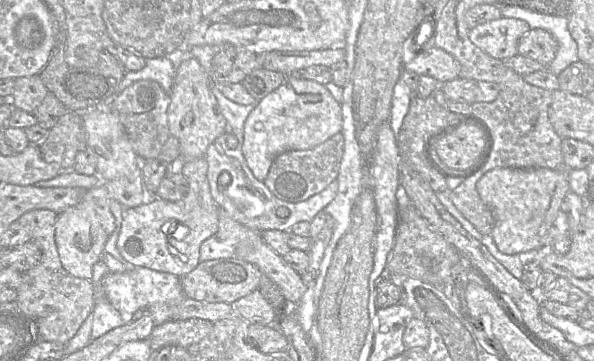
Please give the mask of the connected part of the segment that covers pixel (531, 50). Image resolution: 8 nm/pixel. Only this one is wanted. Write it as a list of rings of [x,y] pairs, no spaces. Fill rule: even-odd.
[[[530,29],[518,42],[518,54],[548,66],[555,58],[558,43],[544,29]]]

